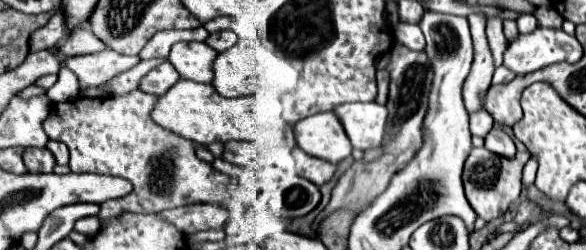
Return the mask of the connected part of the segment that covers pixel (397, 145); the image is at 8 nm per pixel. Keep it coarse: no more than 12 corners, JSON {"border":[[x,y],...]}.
{"border":[[394,48],[388,140],[340,176],[328,208],[364,210],[424,142],[432,68]]}

